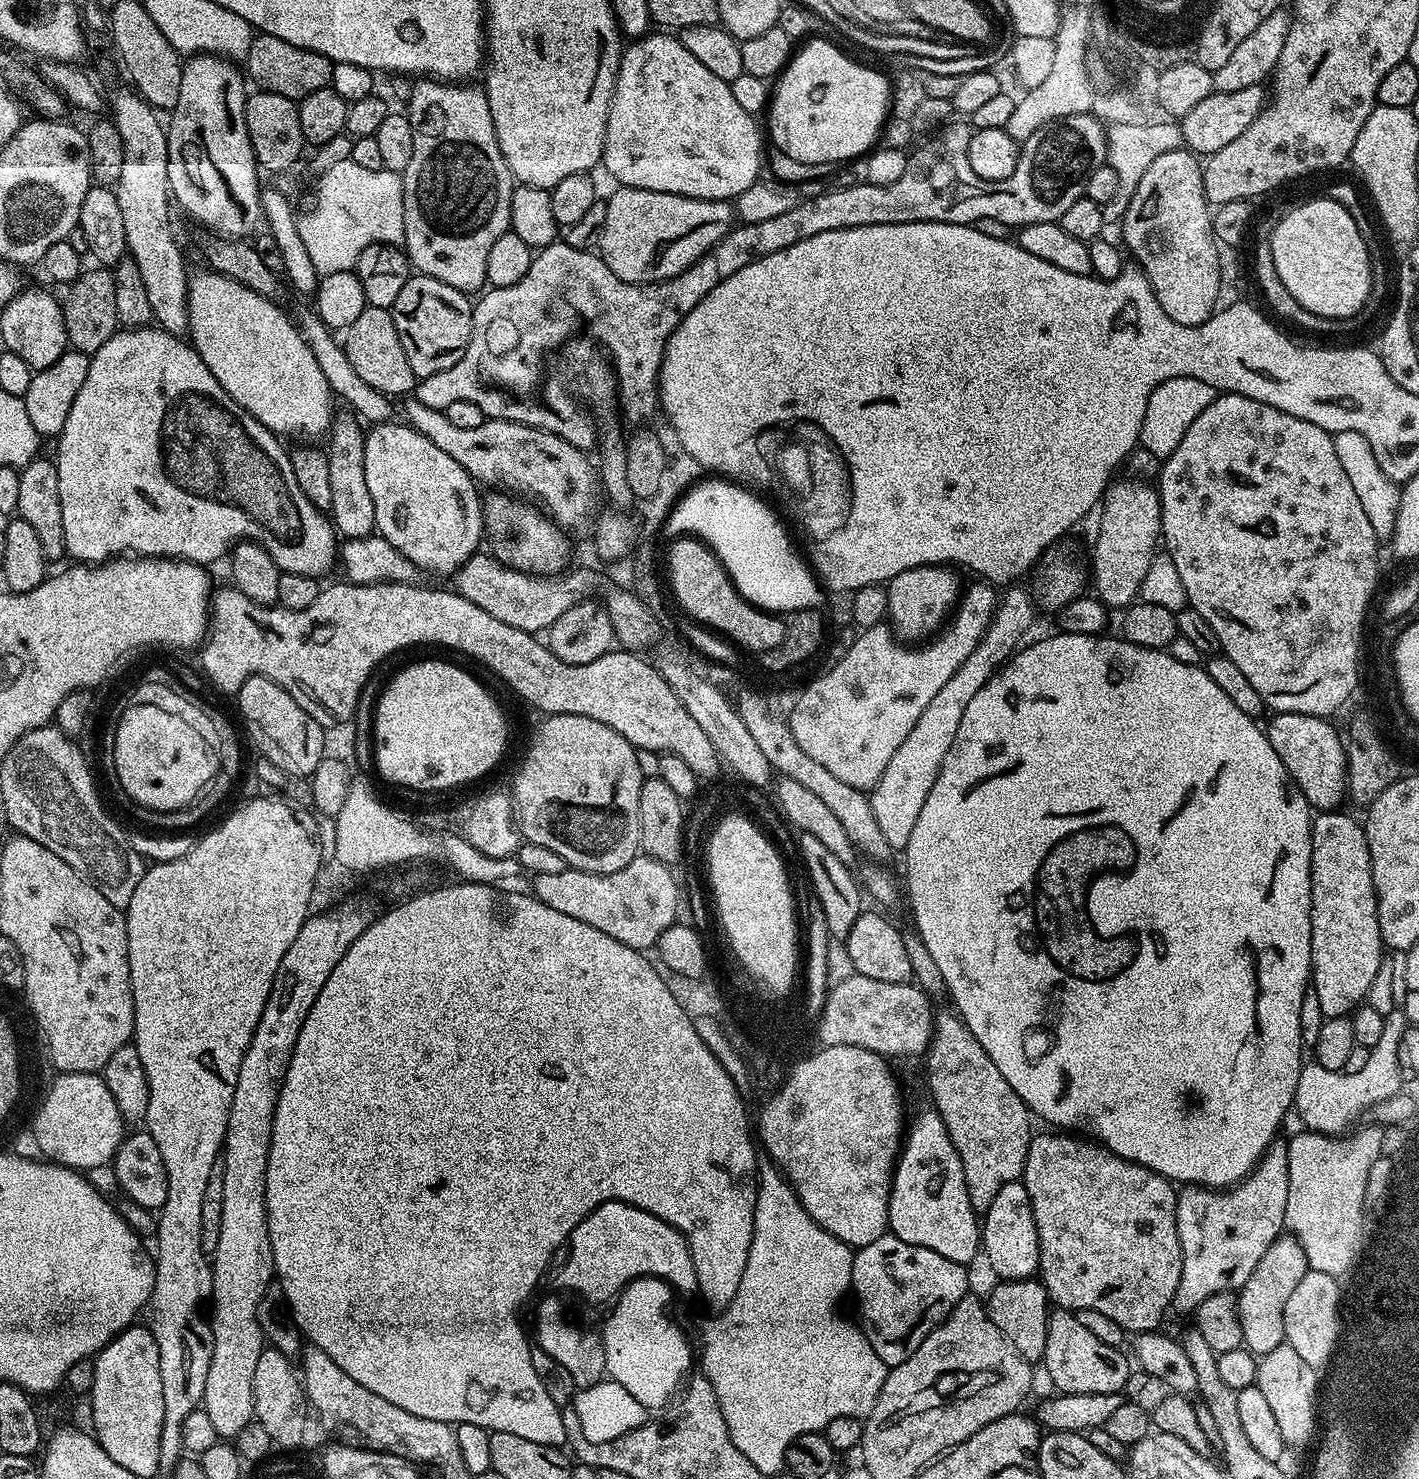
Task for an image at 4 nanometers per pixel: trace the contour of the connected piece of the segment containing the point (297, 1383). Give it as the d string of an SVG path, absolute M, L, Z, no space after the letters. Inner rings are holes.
M266 1346L258 1354L258 1366L254 1366L254 1417L255 1423L266 1426L273 1445L279 1448L299 1449L302 1430L310 1419L310 1405L304 1395L301 1377L292 1369L293 1361L276 1348Z

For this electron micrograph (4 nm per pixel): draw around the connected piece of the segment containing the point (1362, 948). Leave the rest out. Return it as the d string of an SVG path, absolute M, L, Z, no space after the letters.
M1344 810L1320 812L1312 822L1312 901L1310 902L1312 935L1312 974L1310 988L1318 994L1322 1014L1348 1016L1367 1001L1368 991L1381 963L1386 959L1384 939L1378 926L1378 906L1372 877L1372 863L1364 825L1347 816Z

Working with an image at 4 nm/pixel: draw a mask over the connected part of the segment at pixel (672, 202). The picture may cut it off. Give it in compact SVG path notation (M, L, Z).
M620 186L606 200L606 222L602 226L598 253L622 281L659 284L682 275L733 227L734 208L727 200L699 200Z

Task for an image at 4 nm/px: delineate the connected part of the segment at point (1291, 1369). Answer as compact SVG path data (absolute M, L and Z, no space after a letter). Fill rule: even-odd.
M1279 1344L1270 1354L1259 1357L1256 1366L1256 1383L1258 1390L1266 1397L1270 1411L1278 1422L1278 1430L1282 1430L1285 1445L1300 1448L1303 1444L1311 1445L1318 1432L1318 1380L1317 1369L1312 1368L1287 1344Z

